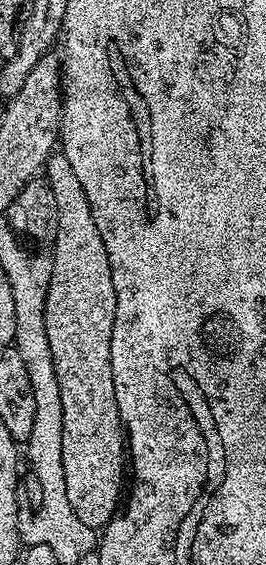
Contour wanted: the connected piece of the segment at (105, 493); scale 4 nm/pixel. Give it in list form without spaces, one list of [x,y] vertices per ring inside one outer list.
[[[64,152],[49,155],[43,177],[55,195],[55,208],[59,208],[57,238],[51,244],[53,267],[45,323],[51,360],[55,360],[55,380],[59,380],[59,400],[63,400],[63,480],[67,480],[67,500],[71,500],[75,516],[92,530],[100,531],[118,513],[123,498],[121,481],[127,478],[127,435],[121,424],[119,404],[115,404],[111,372],[111,328],[115,324],[117,293],[115,284],[111,284],[111,264],[107,260],[103,236],[99,236],[99,228],[95,228],[91,204],[87,204],[87,192],[83,192],[83,184],[79,184]]]

